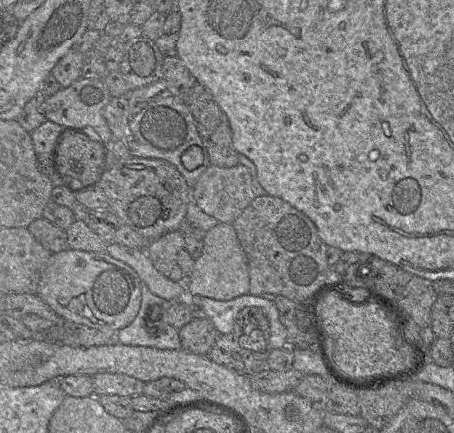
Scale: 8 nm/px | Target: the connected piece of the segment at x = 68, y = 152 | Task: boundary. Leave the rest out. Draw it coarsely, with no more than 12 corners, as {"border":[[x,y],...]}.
{"border":[[63,131],[56,172],[92,184],[105,155],[84,131]]}

